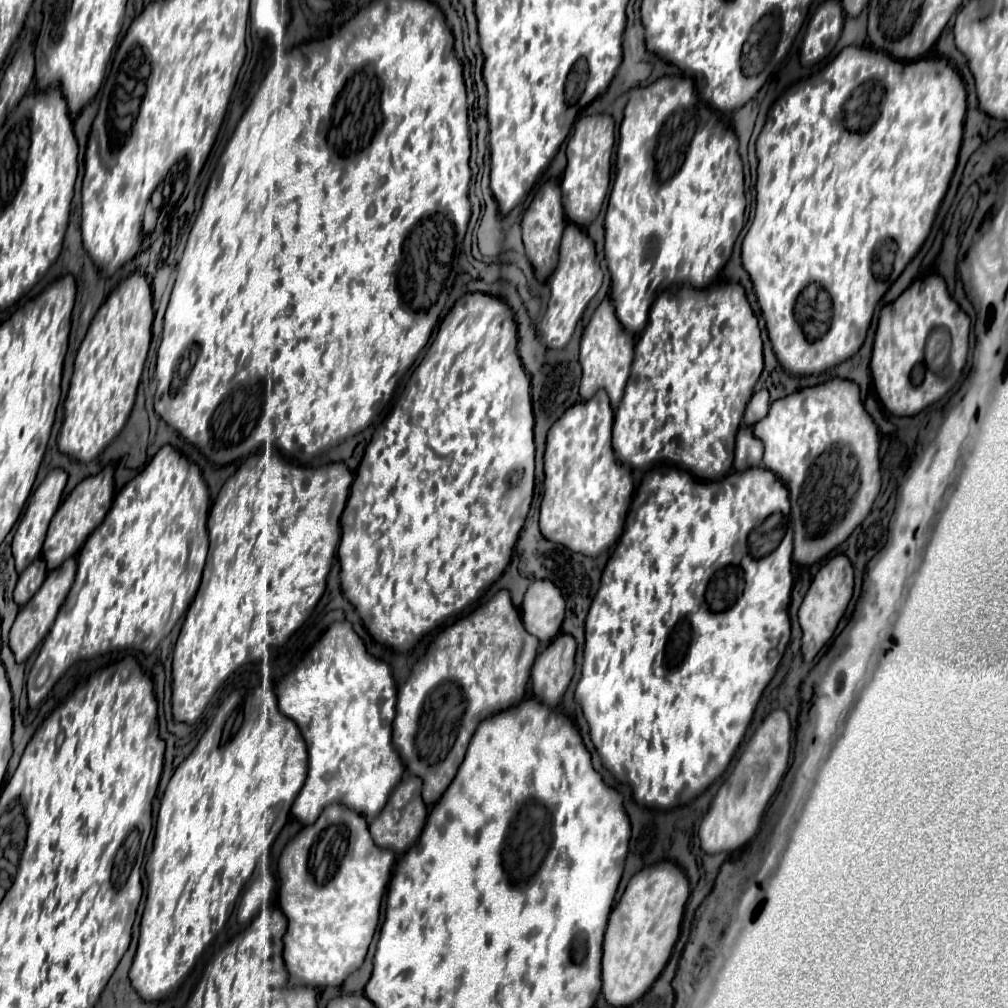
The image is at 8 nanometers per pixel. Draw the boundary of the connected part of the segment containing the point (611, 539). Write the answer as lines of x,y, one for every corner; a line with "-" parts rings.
599,390
593,398
567,408
551,426
551,432
547,432
541,532
545,538
587,556
599,556
619,540
633,498
631,468
623,468
615,460
611,426
613,408
609,396

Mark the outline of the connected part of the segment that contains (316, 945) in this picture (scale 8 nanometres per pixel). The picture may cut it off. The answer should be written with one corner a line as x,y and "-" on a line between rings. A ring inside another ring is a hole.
331,804
315,824
301,828
297,836
287,842
277,860
277,878
279,906
289,920
283,938
283,958
293,986
341,986
343,980
361,966
379,920
379,906
391,878
393,862
393,852
375,848
367,820
351,812
351,808
343,808
343,804
-
315,844
343,844
343,848
347,848
347,852
323,852
323,862
325,856
327,862
343,856
335,880
327,880
327,884
315,884
315,880
311,880
311,848
315,848

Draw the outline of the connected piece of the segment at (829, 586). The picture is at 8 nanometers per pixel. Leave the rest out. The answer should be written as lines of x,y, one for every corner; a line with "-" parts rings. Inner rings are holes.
837,554
837,556
827,558
819,566
817,574
813,576
811,586
805,592
803,602
799,606
799,614
797,614
799,626
803,630
801,650
803,650
805,660
813,662
813,658
819,654
819,650
831,640
833,630
839,624
839,620
841,620
843,612
845,612
845,606
851,600
851,594
853,594
853,566
851,566
849,558
845,554

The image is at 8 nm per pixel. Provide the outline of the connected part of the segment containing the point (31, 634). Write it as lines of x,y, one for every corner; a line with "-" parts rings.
67,558
59,568
51,570
47,574
47,580
41,584
39,592
35,592
35,596
19,608
19,614
11,626
11,632
9,632
9,644
11,644
11,652
15,654
15,660
17,662
25,662
29,658
29,654
37,648
37,644
45,638
45,634
49,632
57,612
59,612
59,606
63,604
73,580
75,580
75,572
77,572
77,562
75,558

